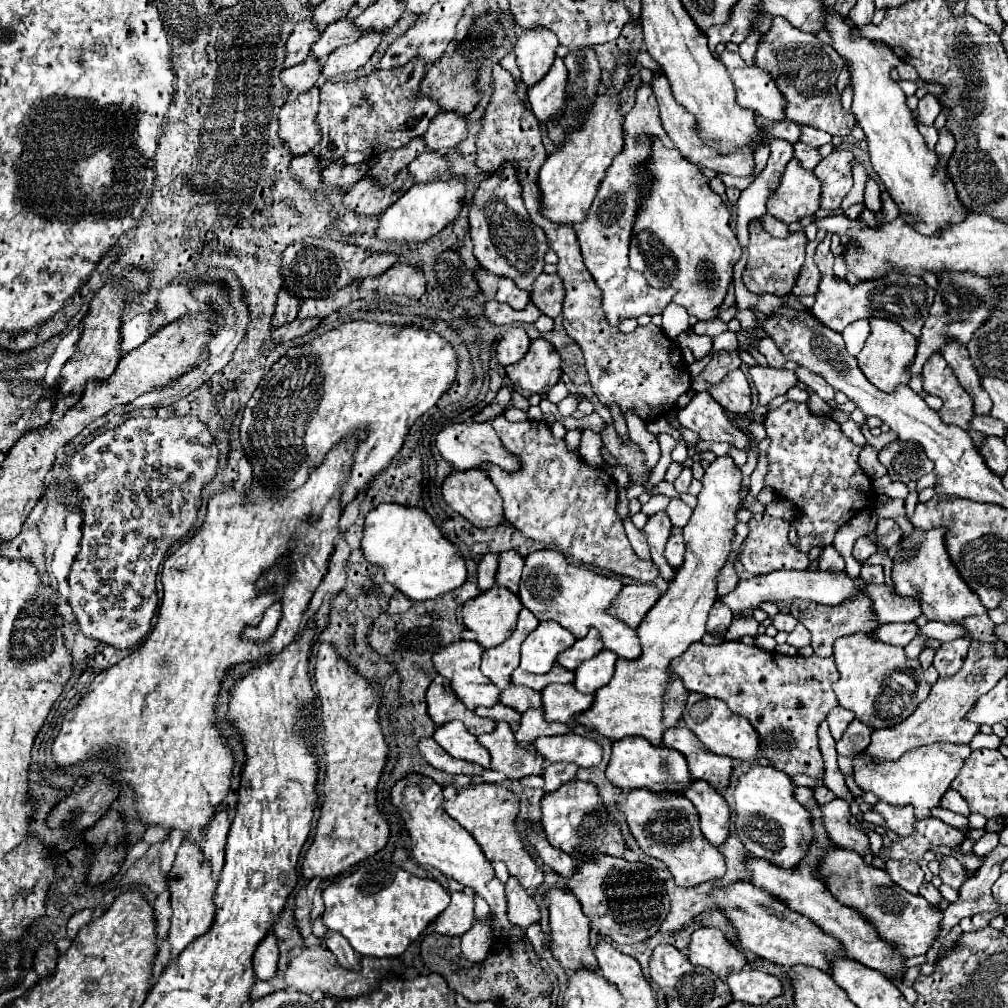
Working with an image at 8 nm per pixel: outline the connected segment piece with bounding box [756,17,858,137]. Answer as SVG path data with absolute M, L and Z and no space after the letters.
M774 17L770 31L762 35L758 43L756 65L770 71L776 79L780 93L788 101L786 119L794 121L796 125L808 125L840 137L848 137L858 125L856 117L842 109L840 93L836 89L836 79L844 67L842 57L838 57L834 47L818 41L816 35L792 27L782 17Z

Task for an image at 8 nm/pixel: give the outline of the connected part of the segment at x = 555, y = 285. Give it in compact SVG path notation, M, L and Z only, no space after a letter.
M542 273L532 291L532 303L548 317L558 317L562 313L562 297L564 297L564 285L558 275L546 275Z

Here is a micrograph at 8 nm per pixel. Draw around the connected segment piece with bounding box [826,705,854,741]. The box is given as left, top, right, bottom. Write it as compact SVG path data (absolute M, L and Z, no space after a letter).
M840 705L834 707L834 709L828 713L826 721L828 721L828 725L830 725L830 731L832 731L834 741L838 741L838 739L842 737L842 733L848 729L848 725L852 723L852 719L854 719L854 713L850 713L848 709L842 709Z

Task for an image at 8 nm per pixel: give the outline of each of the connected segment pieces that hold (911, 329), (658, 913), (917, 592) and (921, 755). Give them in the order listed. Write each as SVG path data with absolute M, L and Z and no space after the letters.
M827 233L818 243L814 253L814 262L822 271L822 281L816 293L816 303L810 311L814 313L814 317L818 317L818 323L826 325L828 329L834 329L836 333L842 333L846 325L850 325L856 319L882 317L902 325L908 333L920 339L920 329L926 323L930 305L934 303L934 289L928 287L920 277L902 273L890 273L876 281L862 281L856 287L850 287L846 281L844 283L836 281L833 271L834 255L830 249L832 236L833 233Z
M602 855L594 861L586 861L576 871L578 873L568 879L568 887L578 897L592 929L596 929L600 935L608 935L618 945L640 943L658 933L668 915L670 901L664 881L658 877L652 865Z
M946 527L928 531L914 529L910 535L900 537L900 555L892 567L892 583L900 595L918 597L928 619L942 623L962 623L968 627L974 639L996 641L996 653L998 657L1004 657L1004 645L994 635L994 623L988 617L988 611L980 603L978 595L966 585L966 581L962 581L946 551Z
M926 745L904 753L896 761L866 761L864 753L852 757L854 781L862 791L872 791L880 801L890 805L912 805L918 819L930 817L930 811L938 807L942 793L950 789L950 783L958 775L964 759L970 755L968 745Z

